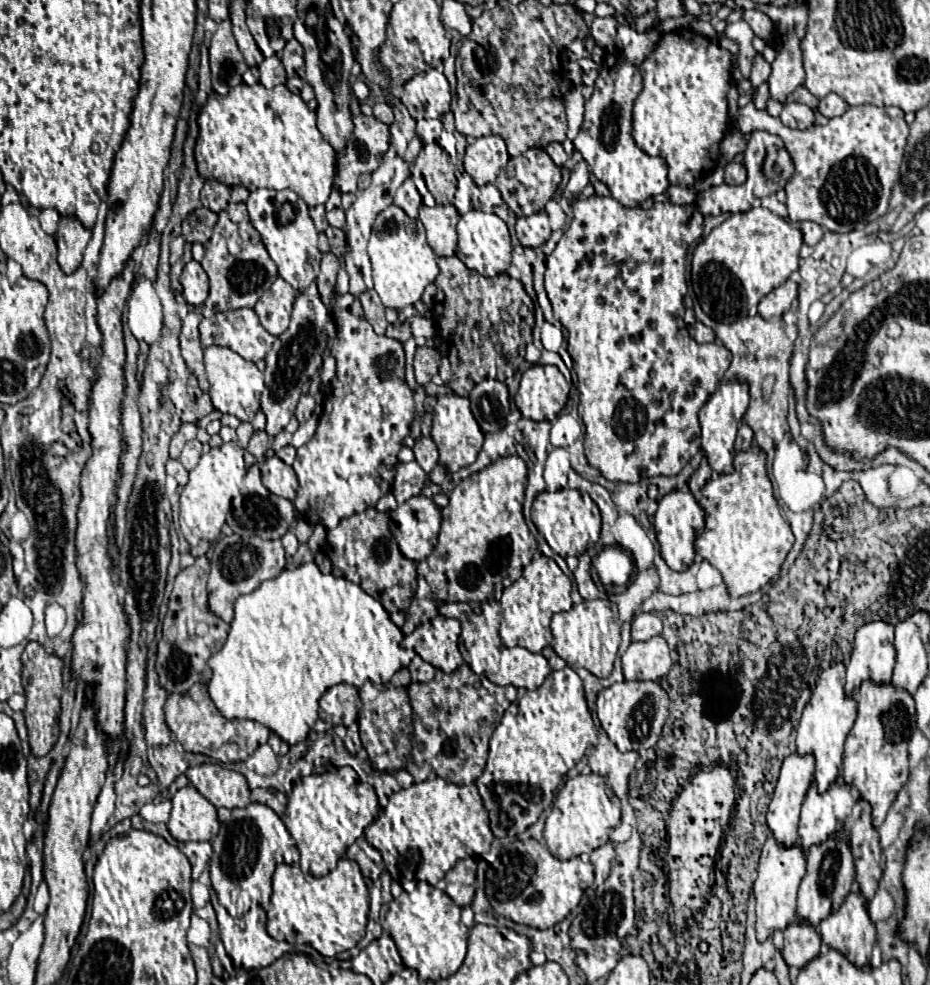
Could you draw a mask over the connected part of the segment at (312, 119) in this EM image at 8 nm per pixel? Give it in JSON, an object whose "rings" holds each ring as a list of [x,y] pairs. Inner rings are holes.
{"rings":[[[240,83],[224,97],[214,93],[210,101],[202,107],[198,125],[200,125],[200,137],[196,141],[194,155],[202,177],[218,179],[220,183],[226,183],[230,187],[244,185],[248,191],[254,191],[258,187],[274,187],[274,189],[290,187],[310,207],[326,203],[334,181],[334,149],[330,143],[324,141],[322,133],[318,133],[316,113],[308,109],[308,105],[302,101],[300,95],[286,89],[286,85],[272,87],[270,97],[268,89],[264,89],[262,85],[250,87],[246,83]]]}

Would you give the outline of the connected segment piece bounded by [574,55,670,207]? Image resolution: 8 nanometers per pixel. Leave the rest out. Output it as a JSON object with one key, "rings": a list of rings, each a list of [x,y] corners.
{"rings":[[[610,55],[606,59],[606,63],[602,65],[602,71],[596,79],[594,93],[586,101],[586,115],[584,115],[582,129],[580,129],[578,137],[574,139],[574,147],[582,153],[586,163],[592,167],[592,173],[610,189],[612,197],[626,207],[638,207],[642,201],[650,199],[652,195],[664,193],[666,187],[670,185],[668,177],[666,177],[666,173],[668,173],[666,161],[662,157],[646,155],[632,139],[632,105],[634,105],[634,99],[642,91],[642,75],[638,75],[638,67],[640,65],[628,63],[622,55]]]}

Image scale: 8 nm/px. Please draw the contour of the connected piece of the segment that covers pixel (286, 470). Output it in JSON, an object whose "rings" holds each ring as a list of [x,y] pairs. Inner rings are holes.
{"rings":[[[274,455],[266,457],[260,469],[262,469],[262,483],[270,493],[294,501],[298,491],[298,477],[290,465],[282,463],[282,459]]]}

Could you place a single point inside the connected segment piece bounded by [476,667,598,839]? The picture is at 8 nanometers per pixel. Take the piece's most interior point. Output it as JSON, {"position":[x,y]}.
{"position":[544,733]}

